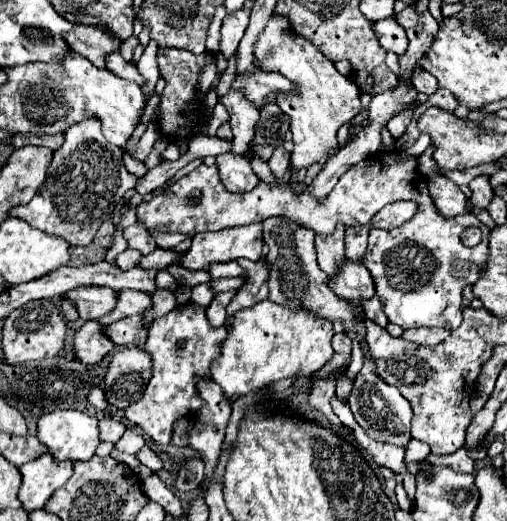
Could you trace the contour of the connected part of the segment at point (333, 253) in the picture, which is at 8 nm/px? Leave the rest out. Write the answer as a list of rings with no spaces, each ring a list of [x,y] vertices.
[[[336,226],[336,230],[328,236],[316,234],[316,256],[318,256],[318,266],[324,270],[328,276],[336,274],[336,268],[340,262],[344,262],[344,226]]]

